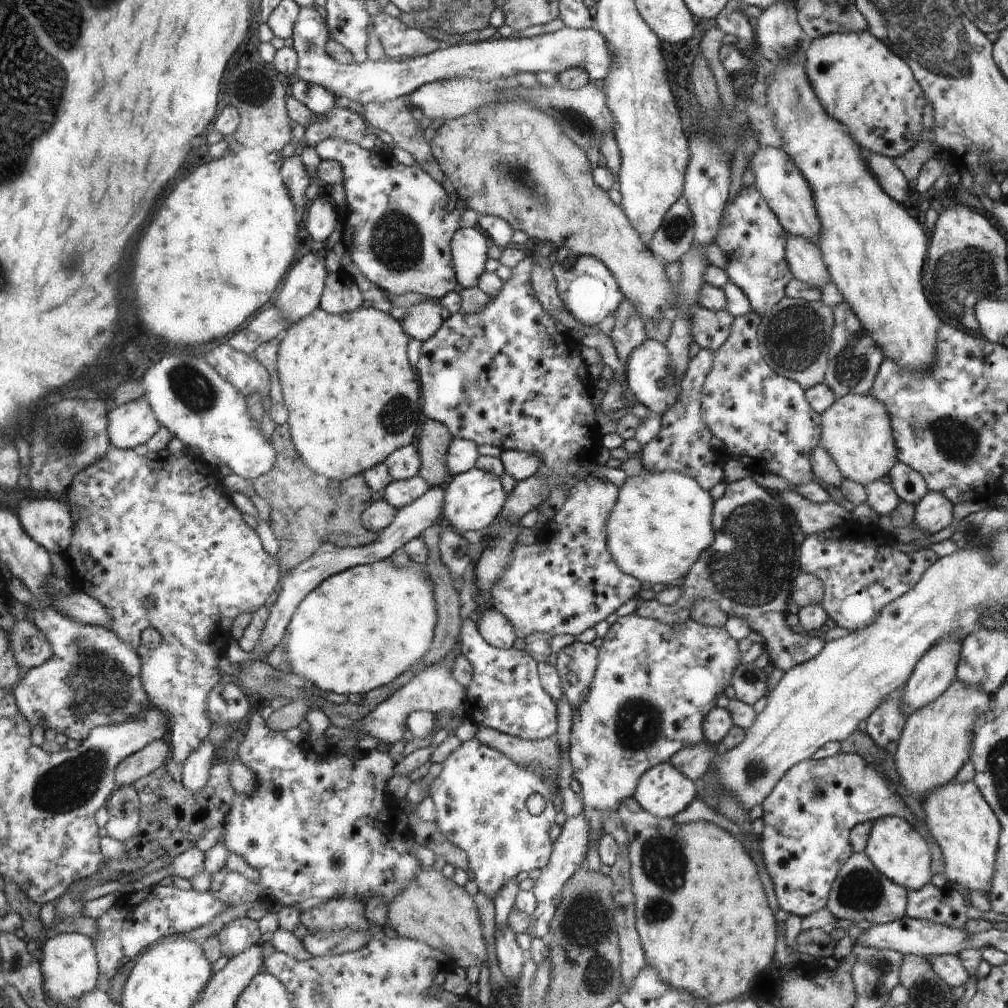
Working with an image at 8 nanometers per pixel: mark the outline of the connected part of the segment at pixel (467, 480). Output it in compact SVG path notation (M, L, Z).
M475 466L465 473L455 475L450 484L444 488L443 518L458 530L478 530L484 532L486 528L498 520L508 494L502 489L500 479L494 474Z

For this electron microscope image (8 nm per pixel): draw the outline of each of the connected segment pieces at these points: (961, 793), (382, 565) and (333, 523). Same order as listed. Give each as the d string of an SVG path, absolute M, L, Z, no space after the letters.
M953 780L953 783L938 787L932 794L924 795L921 803L929 833L942 849L949 882L965 886L970 892L988 893L998 854L1001 826L977 784L974 781L961 783Z
M384 559L377 563L369 565L358 565L348 570L339 572L321 582L319 587L311 590L296 607L292 618L286 627L285 632L285 652L286 663L290 664L290 673L294 673L304 680L310 682L322 695L330 692L338 694L347 694L363 696L365 693L373 691L378 687L385 687L388 683L392 683L394 679L400 677L406 671L416 666L418 662L424 659L428 654L429 648L433 644L436 626L438 623L436 598L434 598L434 588L432 582L426 580L422 574L414 570L416 562L410 562L406 566L396 565L390 559Z
M288 423L277 425L271 439L277 451L276 466L255 479L253 489L255 494L264 498L270 506L269 524L279 542L277 555L282 573L287 573L298 564L304 563L306 559L312 558L322 543L332 543L337 547L361 547L375 543L379 539L379 532L372 532L361 524L361 516L368 507L368 502L372 500L372 489L362 474L335 481L315 473L297 451Z

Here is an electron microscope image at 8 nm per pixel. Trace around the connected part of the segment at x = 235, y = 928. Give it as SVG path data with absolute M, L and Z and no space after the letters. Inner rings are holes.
M248 917L234 919L217 934L221 953L228 958L235 957L251 946L260 945L260 936L258 921L250 920Z

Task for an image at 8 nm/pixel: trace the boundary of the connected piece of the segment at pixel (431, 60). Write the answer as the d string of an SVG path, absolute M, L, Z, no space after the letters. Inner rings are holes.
M315 7L300 8L297 22L293 26L293 49L297 52L297 71L295 75L304 82L323 86L331 91L337 98L344 98L347 102L354 100L360 104L385 103L412 94L418 87L432 81L441 81L451 78L471 78L477 81L493 81L496 79L514 79L516 74L522 72L552 73L558 75L566 69L580 67L586 71L590 82L604 80L612 68L612 54L605 38L596 29L575 29L563 27L553 33L533 35L531 33L516 35L513 39L495 37L487 41L477 43L460 43L438 48L434 52L425 55L416 55L414 58L390 60L381 58L379 61L366 59L364 63L342 63L334 59L326 52L326 43L330 40L327 24Z

